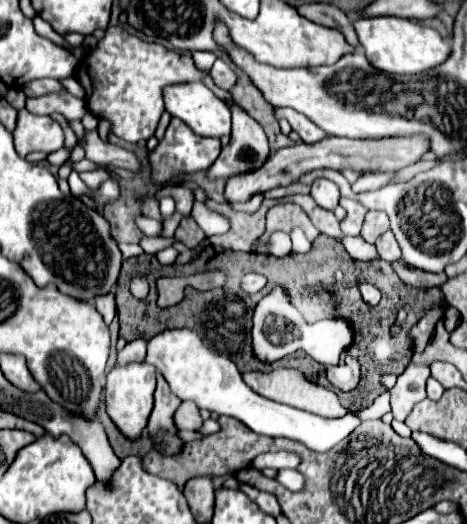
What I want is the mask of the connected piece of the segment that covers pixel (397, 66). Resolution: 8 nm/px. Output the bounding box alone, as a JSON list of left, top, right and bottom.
[354,16,450,74]

